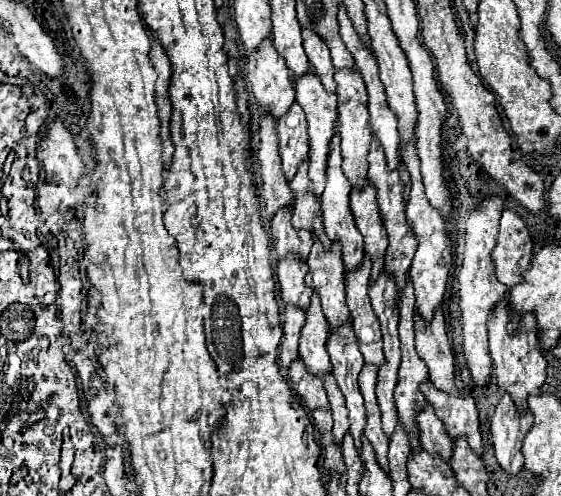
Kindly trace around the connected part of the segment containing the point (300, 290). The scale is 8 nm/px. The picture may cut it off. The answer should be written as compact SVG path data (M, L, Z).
M281 260L277 266L277 278L279 278L279 288L281 288L281 298L285 304L293 304L301 310L309 308L313 290L305 286L303 278L307 274L307 264L301 264L301 260Z

